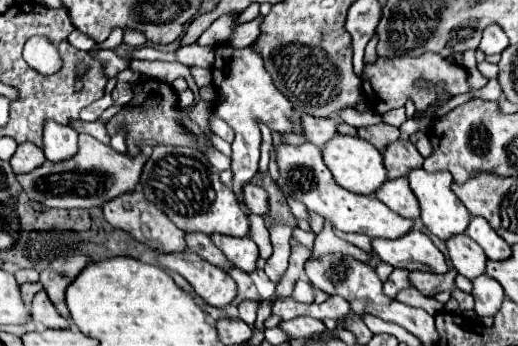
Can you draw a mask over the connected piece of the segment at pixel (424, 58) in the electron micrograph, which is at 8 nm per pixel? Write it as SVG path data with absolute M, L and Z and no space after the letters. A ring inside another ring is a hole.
M424 53L420 57L392 57L392 59L376 57L374 63L364 63L364 71L362 71L364 101L372 111L376 111L380 115L390 111L390 109L404 107L406 99L412 99L416 109L424 111L436 99L434 85L438 81L444 81L448 93L452 93L452 95L460 95L460 93L466 93L470 89L466 83L466 69L460 65L452 65L444 57L434 55L434 53ZM416 79L426 79L426 81L430 81L432 87L418 89L418 87L414 87Z

